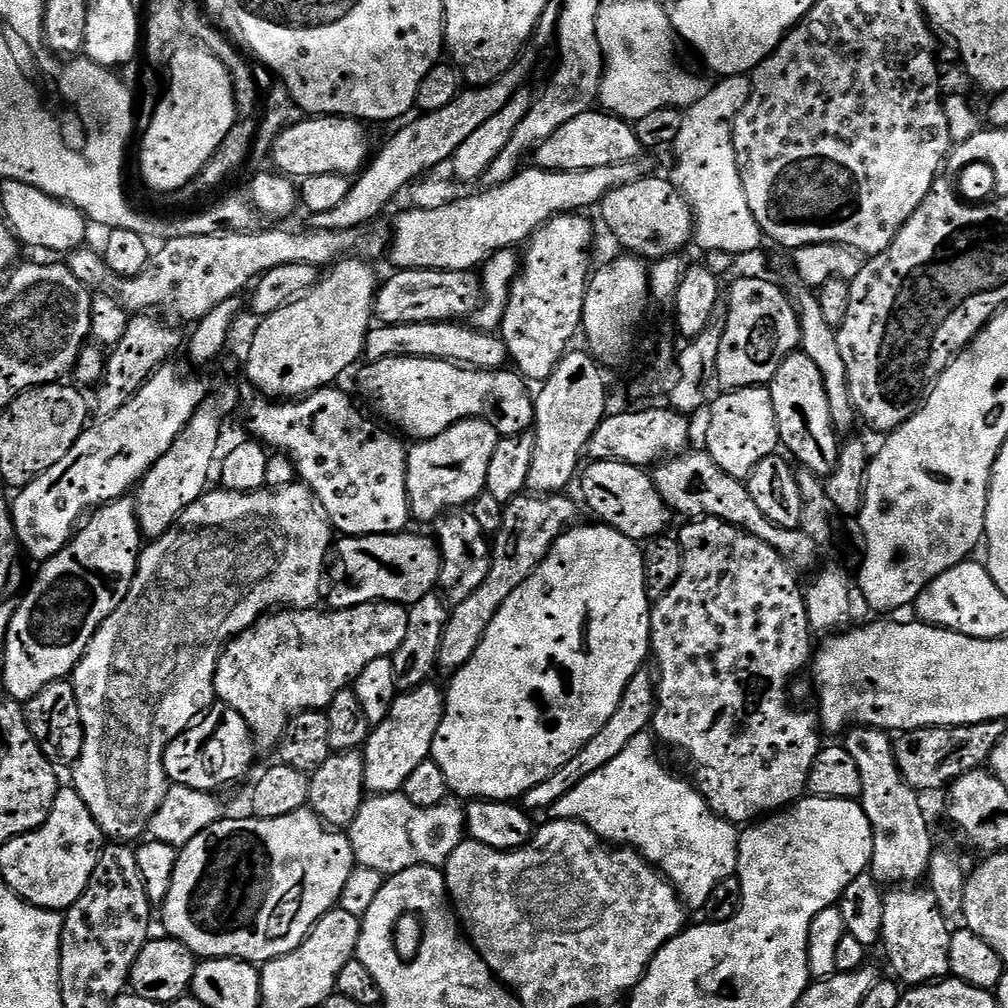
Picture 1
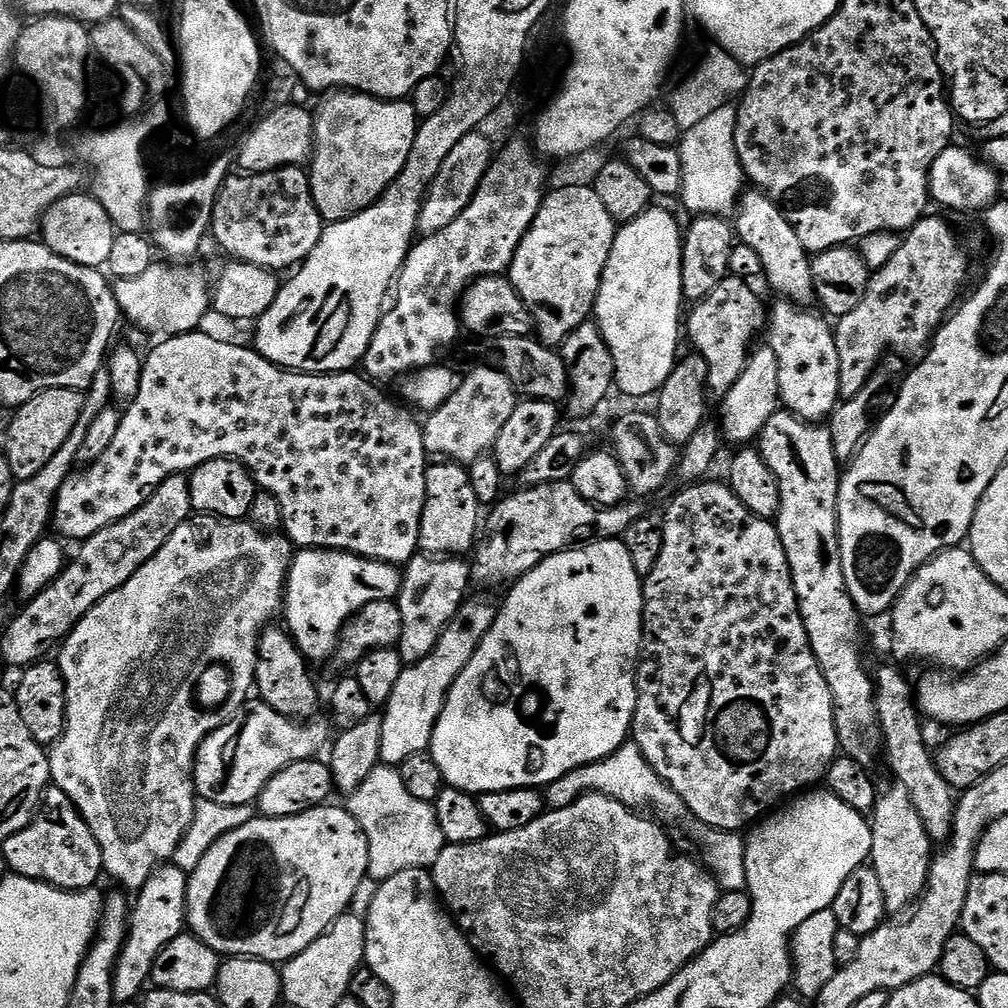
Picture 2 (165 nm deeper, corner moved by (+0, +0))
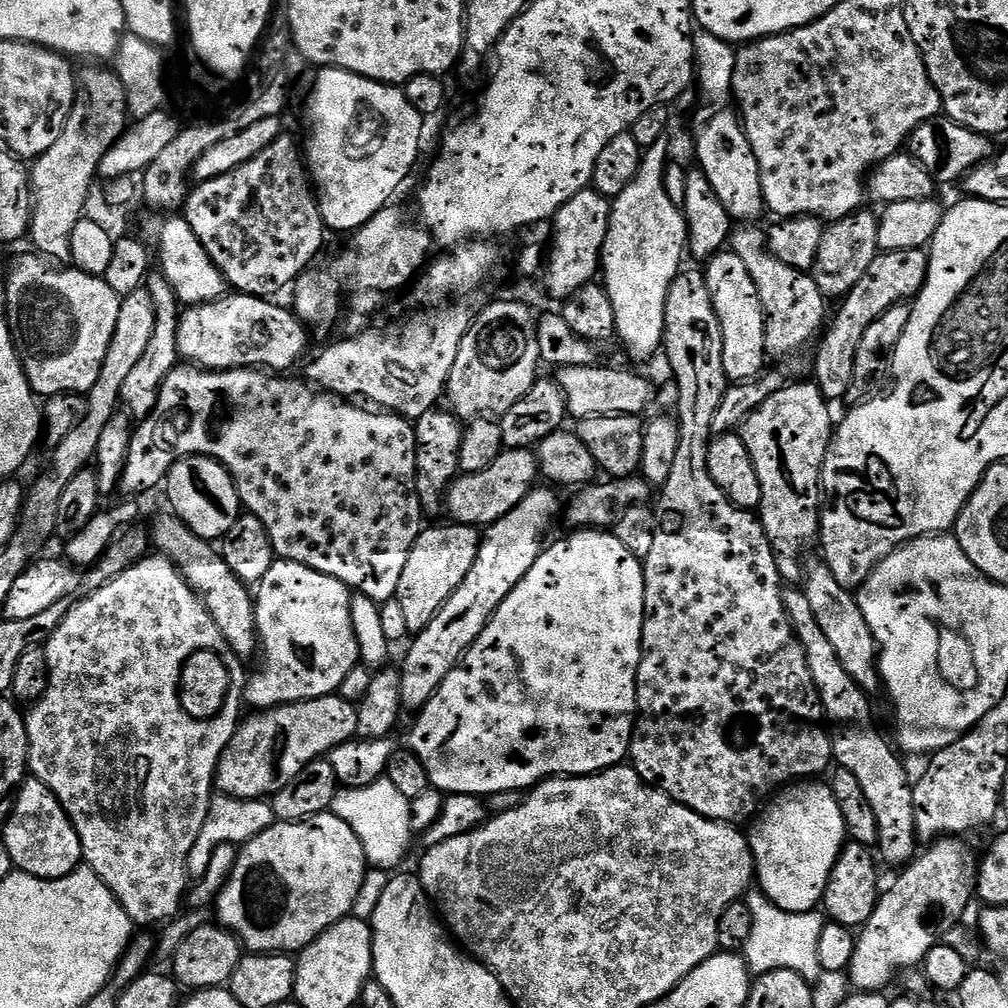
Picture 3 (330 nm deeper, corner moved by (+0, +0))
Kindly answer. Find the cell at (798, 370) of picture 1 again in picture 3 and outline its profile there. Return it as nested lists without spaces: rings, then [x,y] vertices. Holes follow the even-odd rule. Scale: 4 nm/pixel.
[[[760,226],[737,227],[730,237],[730,248],[738,254],[738,258],[742,258],[742,262],[746,262],[746,270],[750,270],[754,286],[758,286],[758,298],[762,302],[766,322],[768,356],[792,356],[795,352],[802,351],[812,339],[815,341],[825,331],[826,298],[807,271],[800,271],[780,262],[769,251],[765,229],[756,227]]]

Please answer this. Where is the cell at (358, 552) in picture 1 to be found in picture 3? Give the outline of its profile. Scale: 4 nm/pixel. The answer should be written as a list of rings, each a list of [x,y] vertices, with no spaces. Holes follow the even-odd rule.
[[[277,559],[270,566],[270,570],[266,570],[266,578],[262,578],[258,587],[254,592],[254,603],[256,606],[256,634],[258,637],[258,648],[264,652],[264,665],[257,670],[256,673],[247,677],[244,686],[243,703],[252,707],[252,710],[267,710],[270,708],[279,708],[281,704],[297,704],[303,700],[317,700],[323,696],[331,696],[339,693],[342,686],[342,678],[346,678],[346,674],[350,674],[350,670],[354,670],[354,666],[360,663],[360,651],[358,650],[358,638],[354,638],[354,626],[350,618],[350,602],[353,593],[338,578],[330,578],[326,574],[322,574],[318,570],[310,570],[306,566],[302,566],[298,562],[290,562],[289,560]]]

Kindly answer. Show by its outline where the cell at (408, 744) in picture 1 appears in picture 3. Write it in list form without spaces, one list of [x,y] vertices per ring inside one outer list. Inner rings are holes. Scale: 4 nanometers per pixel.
[[[540,491],[529,492],[526,498],[522,498],[522,502],[518,502],[518,506],[514,506],[514,510],[510,510],[510,514],[498,518],[498,522],[483,529],[478,558],[474,566],[470,566],[470,574],[462,578],[462,586],[458,586],[454,594],[450,594],[430,626],[415,633],[414,639],[407,645],[409,648],[404,656],[404,664],[399,665],[402,705],[405,709],[419,710],[426,706],[426,702],[430,702],[432,695],[442,686],[446,674],[456,668],[490,623],[498,606],[502,606],[514,586],[518,586],[518,582],[526,578],[530,566],[534,566],[539,558],[545,543],[544,535],[547,534],[548,527],[552,524],[552,515],[556,512],[551,494]]]

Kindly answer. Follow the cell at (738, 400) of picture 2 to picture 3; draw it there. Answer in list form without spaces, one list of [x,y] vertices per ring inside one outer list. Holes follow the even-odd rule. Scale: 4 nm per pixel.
[[[734,251],[719,252],[707,261],[704,281],[712,292],[714,310],[722,326],[722,366],[729,381],[755,380],[765,371],[764,360],[766,361],[768,356],[768,347],[766,322],[762,302],[758,298],[758,286],[754,286],[754,278],[750,278],[746,262],[742,262],[742,258],[738,258],[738,254]]]

